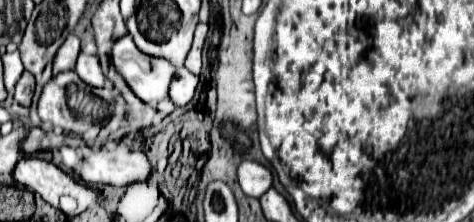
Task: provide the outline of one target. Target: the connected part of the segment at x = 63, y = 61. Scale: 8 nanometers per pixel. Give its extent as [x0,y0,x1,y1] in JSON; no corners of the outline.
[53,36,79,76]

